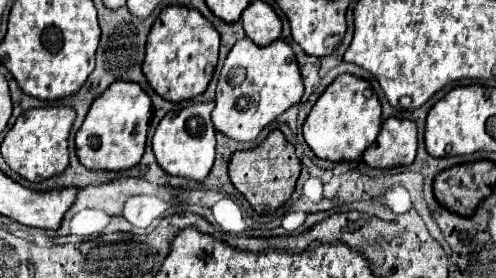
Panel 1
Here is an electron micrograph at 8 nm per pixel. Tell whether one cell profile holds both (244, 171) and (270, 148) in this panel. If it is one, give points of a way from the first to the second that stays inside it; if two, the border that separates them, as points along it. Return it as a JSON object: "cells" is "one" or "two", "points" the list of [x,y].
{"cells":"one","points":[[254,155]]}

